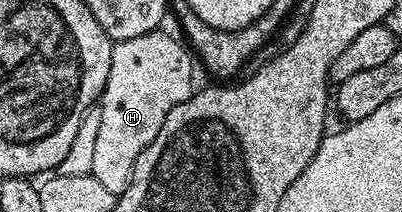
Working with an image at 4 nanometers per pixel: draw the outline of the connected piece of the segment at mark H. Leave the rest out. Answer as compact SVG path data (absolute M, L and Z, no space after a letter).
M161 29L115 42L112 46L110 74L98 102L102 118L97 142L94 143L91 175L105 189L119 196L132 182L138 155L158 135L166 115L192 95L188 57L174 41L164 37Z

